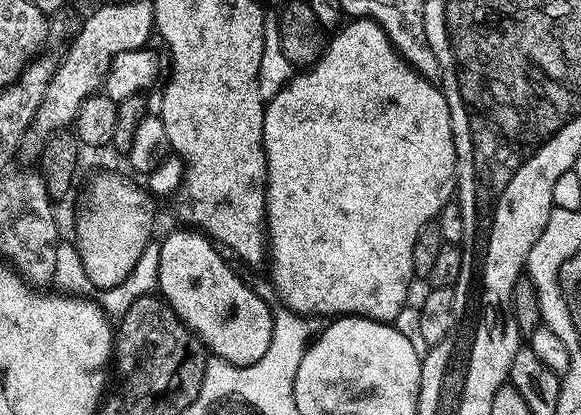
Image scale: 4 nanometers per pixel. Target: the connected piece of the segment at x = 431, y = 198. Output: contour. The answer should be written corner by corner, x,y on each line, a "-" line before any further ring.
356,18
348,21
348,26
344,25
338,31
339,35
335,39
326,43
323,54
318,58
314,66
306,67
302,72
296,73
291,81
287,82
266,103
263,112
263,147
267,153
267,229
269,231
269,260
275,264
273,274
275,276
275,286
279,289
282,305
294,310
297,314
304,316
316,316
315,314
331,314
327,316
354,316
357,318
372,318
375,322
390,323
397,315
403,311
403,307
408,305
407,293
411,290
411,282
415,278
413,272
413,240
417,240
417,232
426,222
438,219
443,210
444,202
452,201
453,198
453,163
455,160
455,141
453,140
453,124
451,123
451,113
447,98
442,89
436,83
430,82
425,76
418,74
405,59
399,55
399,51
389,40
389,36
384,32
383,27
378,22
373,22
369,18

